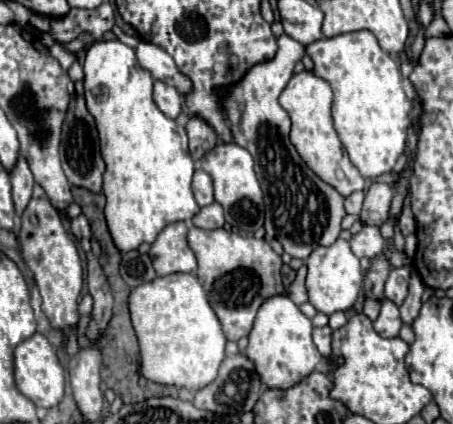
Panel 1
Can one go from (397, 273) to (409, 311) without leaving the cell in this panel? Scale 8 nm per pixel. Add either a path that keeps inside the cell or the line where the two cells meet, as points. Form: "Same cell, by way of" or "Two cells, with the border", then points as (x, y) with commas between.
Two cells, with the border (399, 307), (404, 303), (404, 300), (407, 298), (409, 292), (411, 269), (413, 269)

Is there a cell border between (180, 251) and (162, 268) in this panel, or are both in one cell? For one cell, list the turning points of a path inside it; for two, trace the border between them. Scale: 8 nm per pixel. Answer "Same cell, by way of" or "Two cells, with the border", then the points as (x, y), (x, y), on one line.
Same cell, by way of (168, 257)

